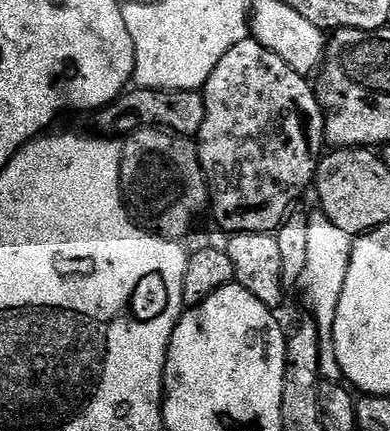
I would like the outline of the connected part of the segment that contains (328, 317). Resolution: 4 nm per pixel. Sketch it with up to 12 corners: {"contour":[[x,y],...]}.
{"contour":[[322,210],[309,222],[301,289],[319,325],[319,371],[339,382],[333,326],[353,238]]}

